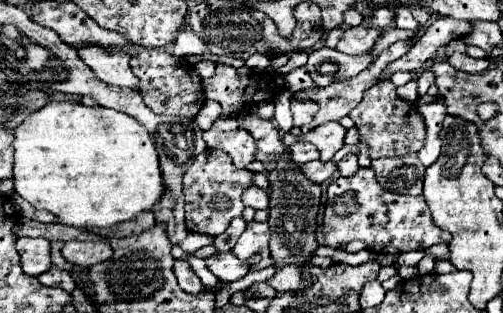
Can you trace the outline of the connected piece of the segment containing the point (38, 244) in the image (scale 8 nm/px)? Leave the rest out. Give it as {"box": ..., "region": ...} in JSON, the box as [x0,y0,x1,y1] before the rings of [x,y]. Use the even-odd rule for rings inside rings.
{"box":[16,237,52,277],"region":[[[22,237],[16,241],[16,249],[22,257],[22,269],[26,275],[40,277],[52,267],[50,259],[50,241]]]}

